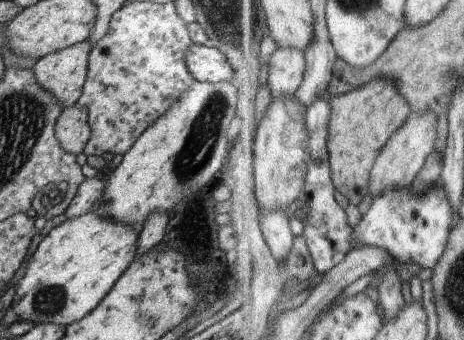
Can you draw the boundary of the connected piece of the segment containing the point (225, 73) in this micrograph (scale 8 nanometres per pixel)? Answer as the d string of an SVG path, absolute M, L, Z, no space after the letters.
M193 43L184 55L184 63L195 80L214 83L234 80L232 65L226 55L214 46Z

